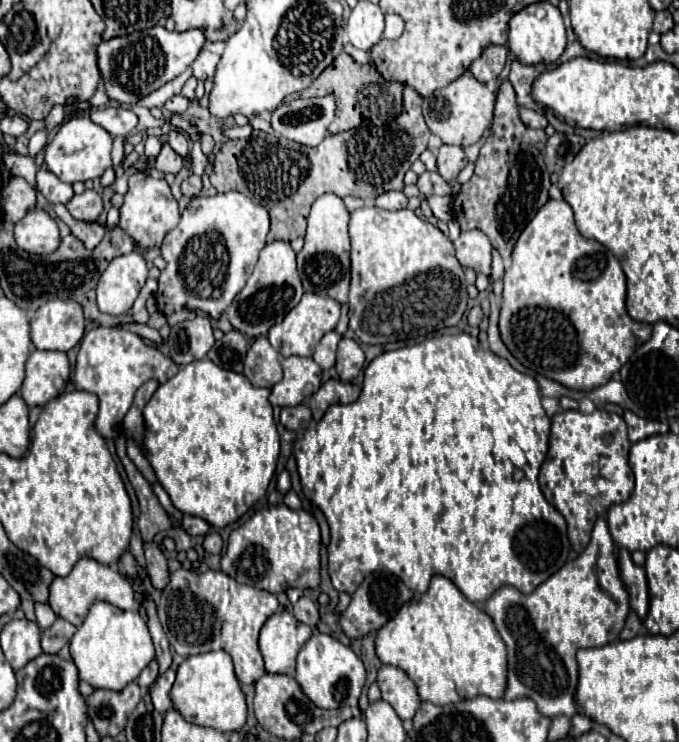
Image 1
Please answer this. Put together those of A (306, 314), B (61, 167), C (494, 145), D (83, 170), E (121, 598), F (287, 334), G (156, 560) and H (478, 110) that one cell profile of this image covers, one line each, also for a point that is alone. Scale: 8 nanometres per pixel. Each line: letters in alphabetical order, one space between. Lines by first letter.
A F
B D
C
E
G
H

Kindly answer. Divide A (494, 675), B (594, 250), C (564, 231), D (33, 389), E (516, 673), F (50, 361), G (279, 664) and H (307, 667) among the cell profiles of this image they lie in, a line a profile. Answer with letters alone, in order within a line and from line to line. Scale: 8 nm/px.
A
B C
D F
E
G
H

